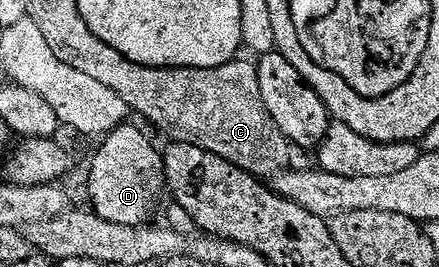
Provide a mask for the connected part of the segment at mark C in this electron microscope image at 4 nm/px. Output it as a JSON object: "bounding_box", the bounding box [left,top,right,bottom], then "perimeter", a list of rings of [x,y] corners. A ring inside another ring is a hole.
{"bounding_box":[82,34,292,178],"perimeter":[[[88,34],[82,42],[94,54],[92,72],[88,73],[88,78],[96,78],[96,82],[108,86],[108,90],[116,90],[116,94],[120,94],[120,98],[124,98],[130,107],[131,113],[139,112],[148,123],[155,124],[167,136],[167,141],[200,146],[200,150],[208,150],[259,178],[273,178],[291,167],[292,145],[274,125],[274,119],[268,114],[268,106],[264,106],[258,70],[251,61],[249,64],[243,58],[235,58],[215,68],[153,68],[132,62],[124,54],[112,50],[112,46],[100,42],[96,34]]]}

